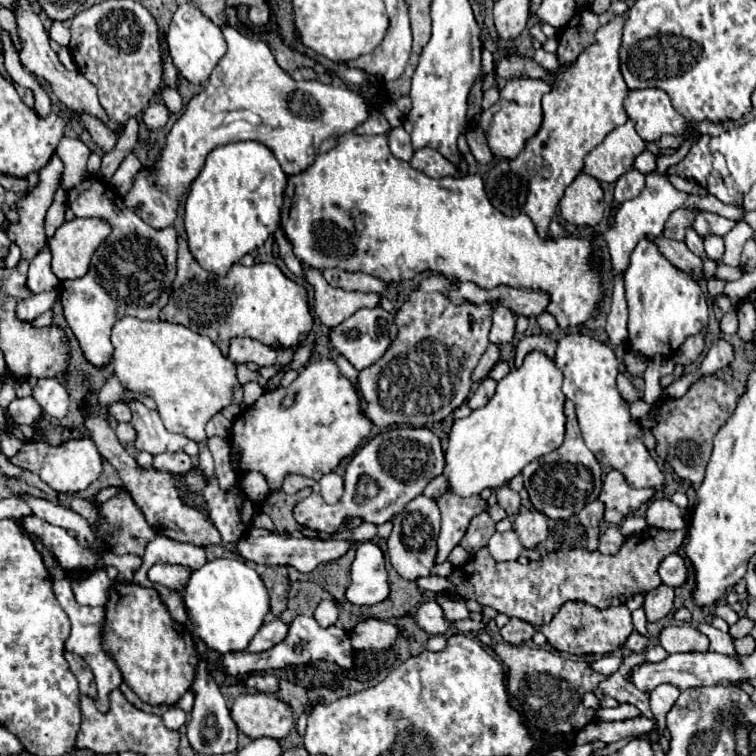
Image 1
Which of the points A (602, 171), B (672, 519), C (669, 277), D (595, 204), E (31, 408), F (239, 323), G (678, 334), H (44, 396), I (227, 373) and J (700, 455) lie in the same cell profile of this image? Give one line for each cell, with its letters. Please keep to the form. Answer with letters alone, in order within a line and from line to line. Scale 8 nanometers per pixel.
A
B
C G
D
E
F
H
I
J

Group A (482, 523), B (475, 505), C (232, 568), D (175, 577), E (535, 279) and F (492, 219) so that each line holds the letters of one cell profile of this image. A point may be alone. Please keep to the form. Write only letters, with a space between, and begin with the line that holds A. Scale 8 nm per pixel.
A
B
C
D
E F

